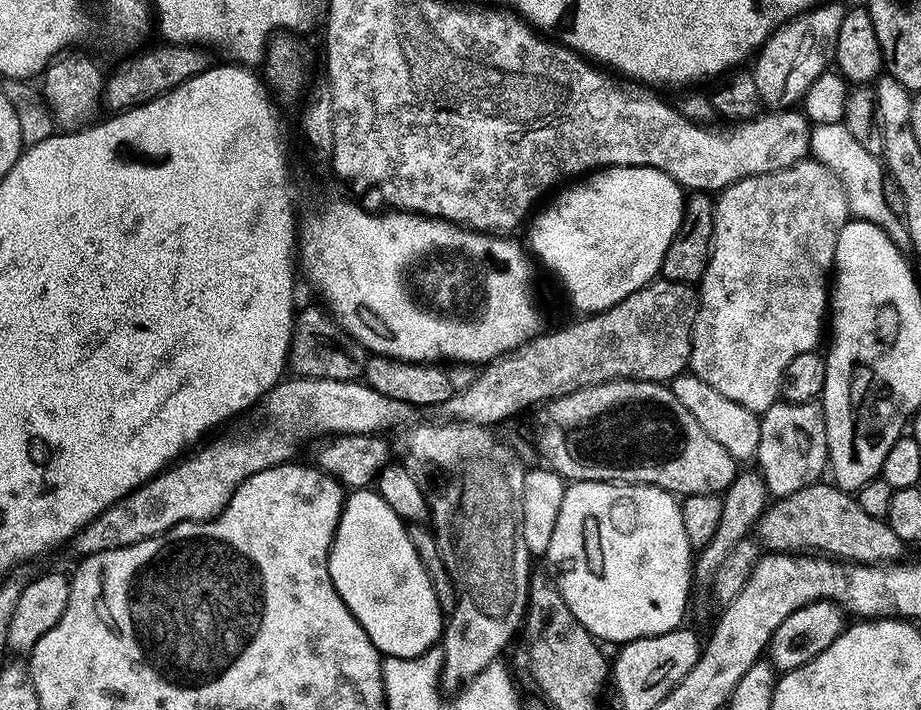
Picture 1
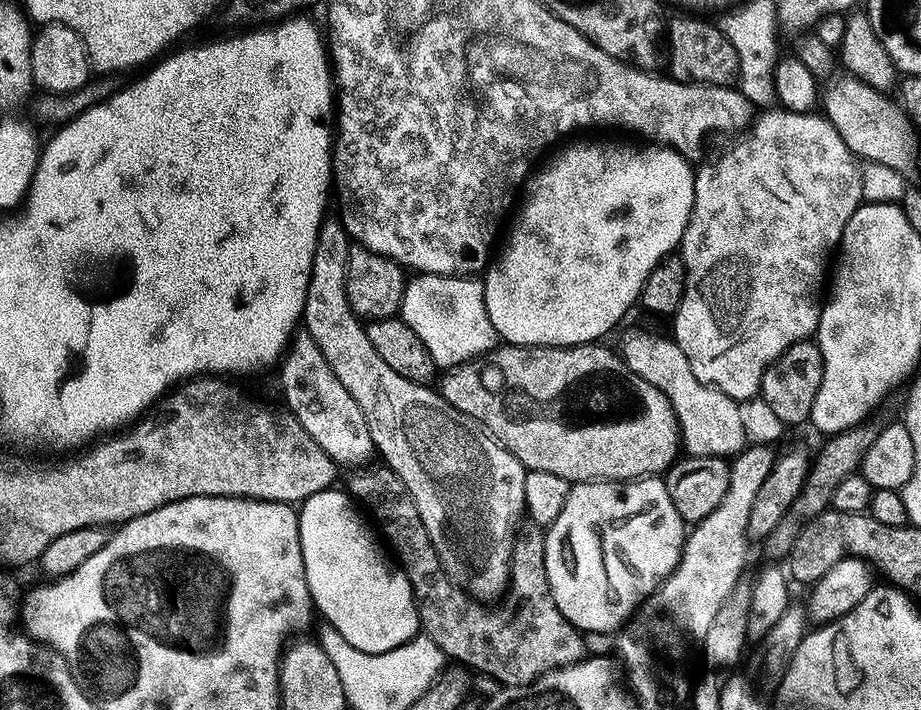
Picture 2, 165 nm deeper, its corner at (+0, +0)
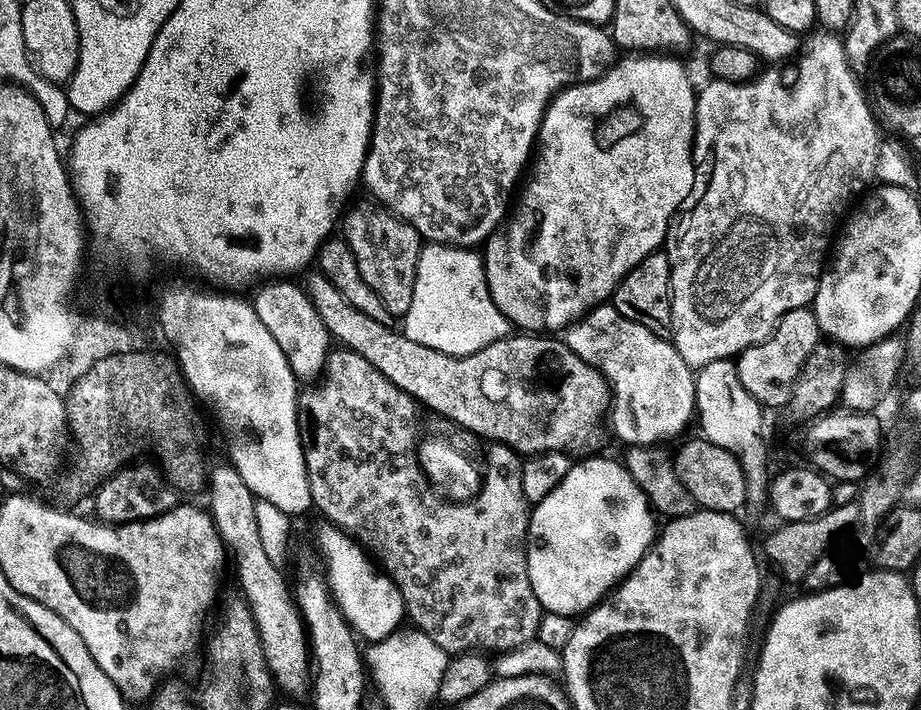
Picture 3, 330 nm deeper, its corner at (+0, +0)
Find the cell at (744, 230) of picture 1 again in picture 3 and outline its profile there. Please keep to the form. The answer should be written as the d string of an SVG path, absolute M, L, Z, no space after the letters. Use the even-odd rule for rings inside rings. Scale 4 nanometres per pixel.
M813 31L806 40L806 47L795 57L793 68L768 66L755 78L725 79L712 78L705 88L699 89L696 97L697 129L713 128L716 137L712 140L712 152L716 161L712 164L712 177L700 197L695 197L696 205L692 209L681 211L666 237L668 260L672 264L672 326L670 339L672 345L682 354L682 358L694 370L699 370L715 360L731 360L750 346L762 342L778 326L778 322L790 310L807 308L816 299L820 278L826 268L829 255L828 243L837 235L846 213L853 207L852 199L876 180L876 163L882 133L876 129L876 120L872 117L872 108L860 89L857 73L848 61L843 39L835 31Z

